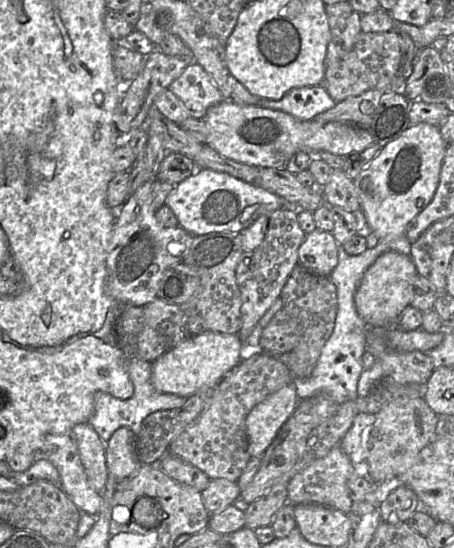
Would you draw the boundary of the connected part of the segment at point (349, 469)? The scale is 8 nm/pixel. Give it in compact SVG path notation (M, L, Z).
M338 444L326 456L315 460L290 480L288 503L293 505L318 504L347 514L353 504L347 484L354 475L356 475L356 467Z

